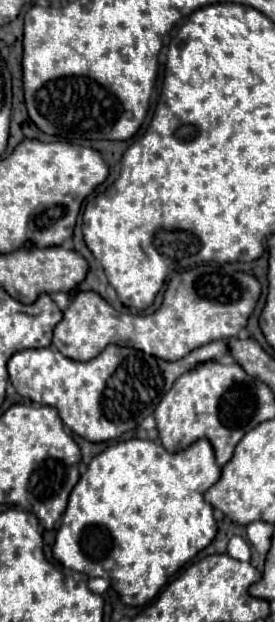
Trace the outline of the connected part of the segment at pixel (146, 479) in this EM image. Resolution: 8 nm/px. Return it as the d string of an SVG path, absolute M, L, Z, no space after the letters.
M148 439L120 441L98 453L86 473L70 493L66 513L54 543L54 559L66 569L82 571L88 577L104 577L126 605L146 605L156 599L162 587L180 571L196 553L208 547L216 535L212 507L204 501L204 491L220 479L220 467L214 461L210 441L194 441L194 445L170 453L162 445Z

